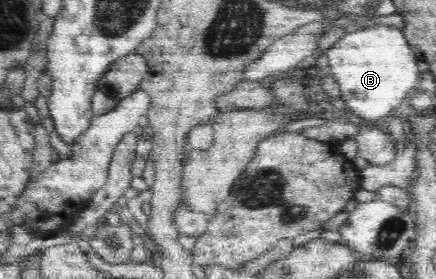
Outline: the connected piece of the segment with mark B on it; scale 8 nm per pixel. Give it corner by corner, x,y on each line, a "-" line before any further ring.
390,25
365,27
346,33
327,51
323,59
323,63
327,63
327,73
332,75
339,85
340,99
345,101
346,109
357,118
369,121
376,121
391,115
395,107
410,100
410,96
420,81
417,61
418,53
408,44
403,31

